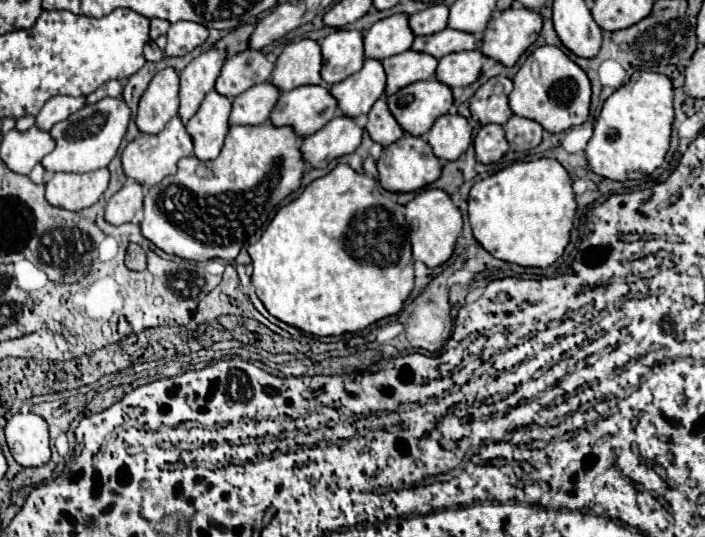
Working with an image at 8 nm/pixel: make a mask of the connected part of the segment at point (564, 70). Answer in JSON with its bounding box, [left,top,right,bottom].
[509,45,591,133]

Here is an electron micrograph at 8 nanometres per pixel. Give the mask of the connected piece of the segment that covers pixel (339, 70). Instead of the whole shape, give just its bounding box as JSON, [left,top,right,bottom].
[321,29,363,85]

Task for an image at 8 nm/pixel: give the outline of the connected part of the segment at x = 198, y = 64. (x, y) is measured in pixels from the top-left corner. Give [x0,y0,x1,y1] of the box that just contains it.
[179,49,225,123]

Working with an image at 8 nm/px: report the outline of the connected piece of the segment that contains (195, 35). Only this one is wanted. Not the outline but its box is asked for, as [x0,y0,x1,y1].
[165,21,209,57]

